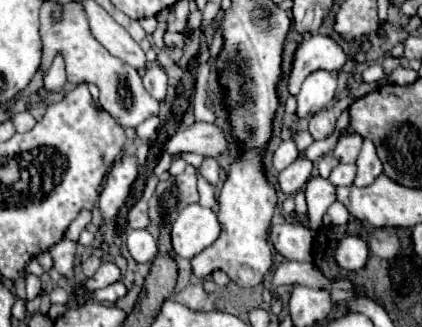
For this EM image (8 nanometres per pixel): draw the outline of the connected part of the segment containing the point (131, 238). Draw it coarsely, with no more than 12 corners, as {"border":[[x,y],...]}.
{"border":[[132,230],[126,248],[136,262],[152,262],[158,248],[148,230]]}

